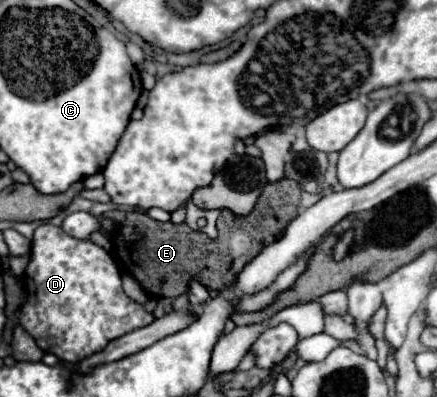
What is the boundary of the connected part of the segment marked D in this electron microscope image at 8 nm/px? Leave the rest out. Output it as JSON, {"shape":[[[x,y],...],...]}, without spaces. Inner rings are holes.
{"shape":[[[42,224],[34,232],[30,262],[24,272],[24,286],[26,304],[22,306],[20,324],[28,334],[34,336],[44,352],[56,354],[62,362],[74,364],[94,352],[100,352],[110,340],[116,340],[126,332],[144,328],[154,322],[154,316],[150,312],[144,312],[140,304],[132,302],[124,294],[118,266],[102,246],[94,244],[92,240],[78,240],[62,232],[62,228],[54,224]]]}

